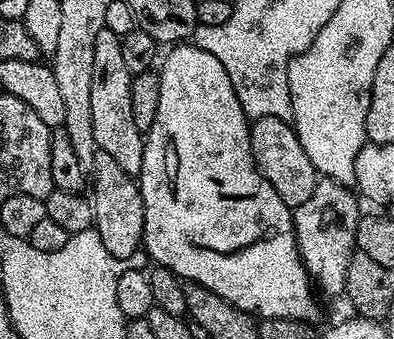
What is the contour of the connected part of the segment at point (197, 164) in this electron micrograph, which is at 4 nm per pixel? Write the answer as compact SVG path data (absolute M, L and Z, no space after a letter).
M183 41L171 46L170 51L160 63L160 106L156 108L156 121L152 121L152 129L145 136L146 148L144 149L144 165L141 175L137 176L138 187L142 190L144 201L144 233L142 234L142 247L155 260L157 266L167 267L173 275L183 281L198 283L204 289L212 289L224 301L228 301L236 309L247 311L259 320L275 319L305 319L314 321L318 315L318 303L314 300L315 292L312 290L310 274L306 272L306 266L296 245L296 233L294 232L294 212L288 204L272 189L270 182L258 171L254 163L254 154L250 148L250 123L247 120L244 109L236 97L236 89L232 89L232 81L228 81L228 73L224 73L224 65L212 57L204 49L194 46L193 42Z

